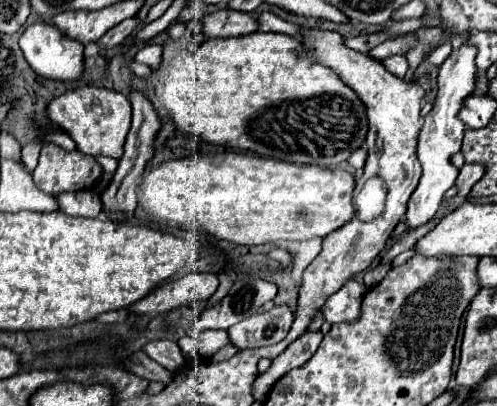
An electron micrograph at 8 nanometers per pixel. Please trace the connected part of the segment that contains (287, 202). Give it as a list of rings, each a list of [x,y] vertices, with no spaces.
[[[217,153],[211,157],[203,155],[165,161],[163,165],[147,169],[141,177],[141,185],[137,187],[135,217],[144,224],[170,224],[187,230],[205,231],[219,239],[241,245],[305,241],[315,235],[329,235],[355,215],[355,209],[351,205],[353,187],[353,177],[343,169],[309,167],[245,153]]]

